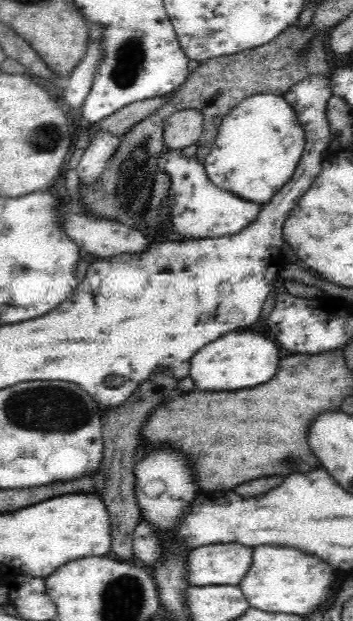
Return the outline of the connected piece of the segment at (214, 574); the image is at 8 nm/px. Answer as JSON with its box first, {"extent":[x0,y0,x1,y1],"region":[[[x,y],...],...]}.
{"extent":[184,543,252,587],"region":[[[214,543],[212,547],[194,549],[184,565],[186,581],[192,587],[216,587],[216,585],[240,585],[244,575],[252,565],[252,547],[242,547],[238,543]]]}

